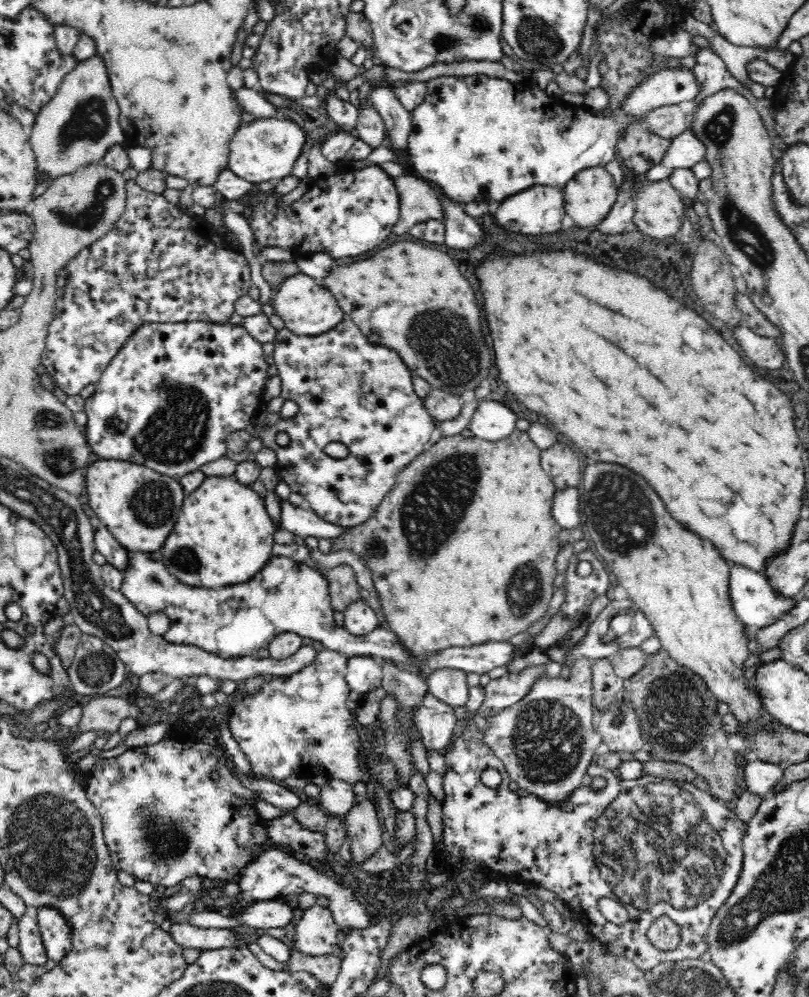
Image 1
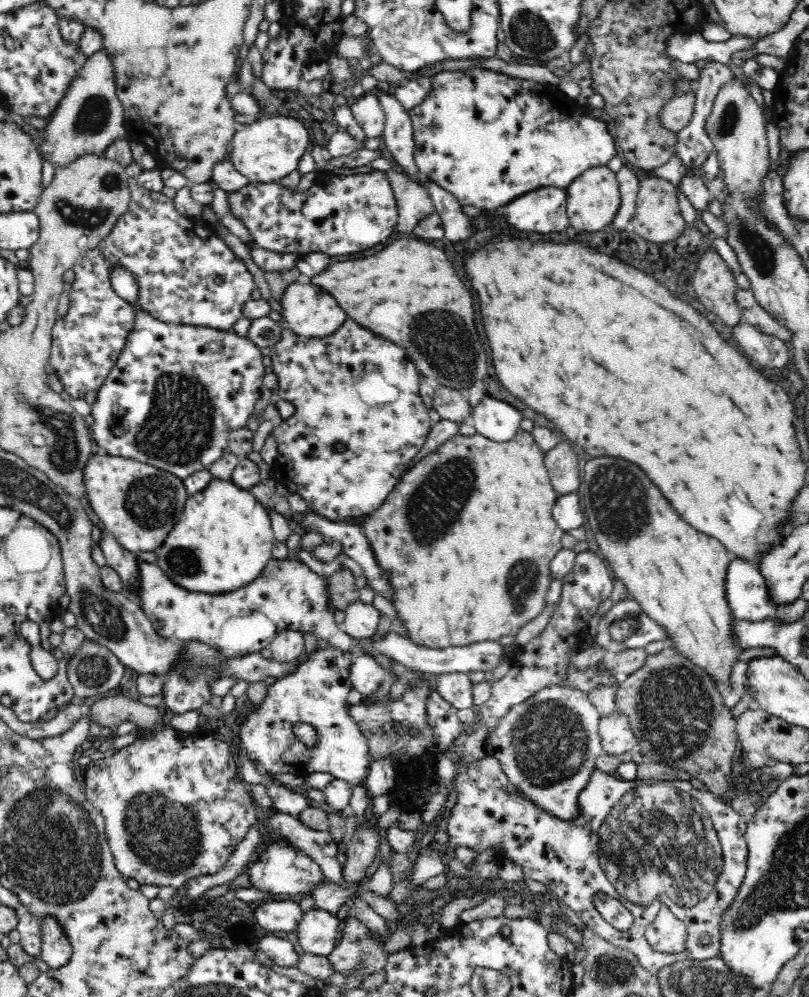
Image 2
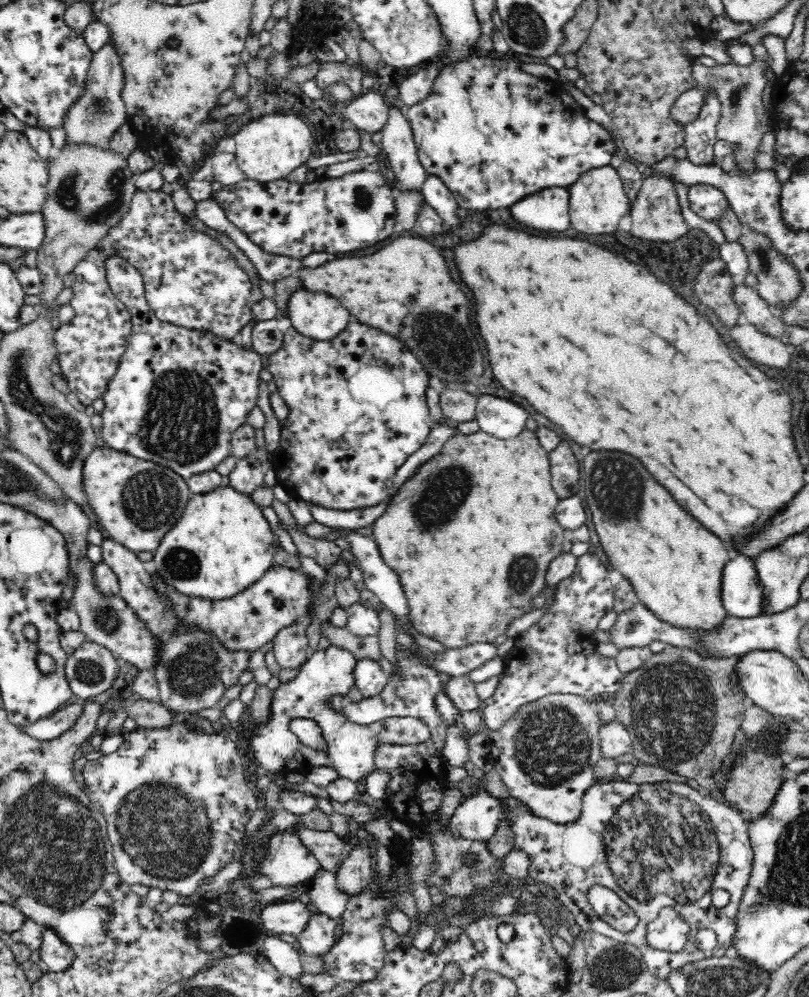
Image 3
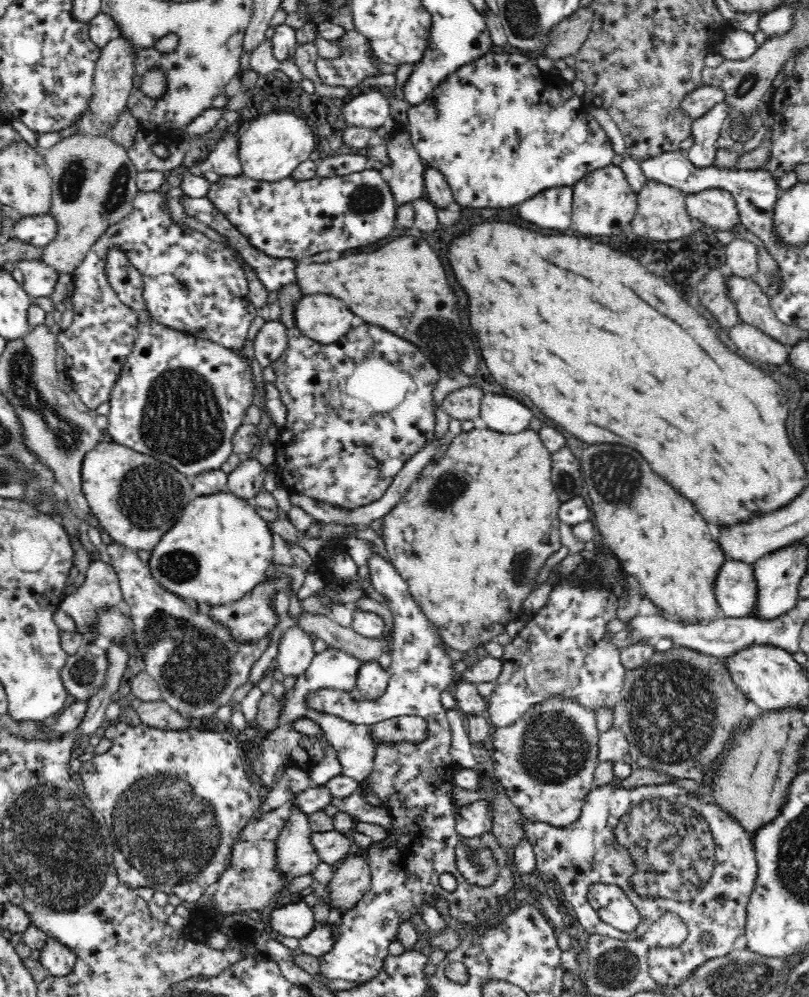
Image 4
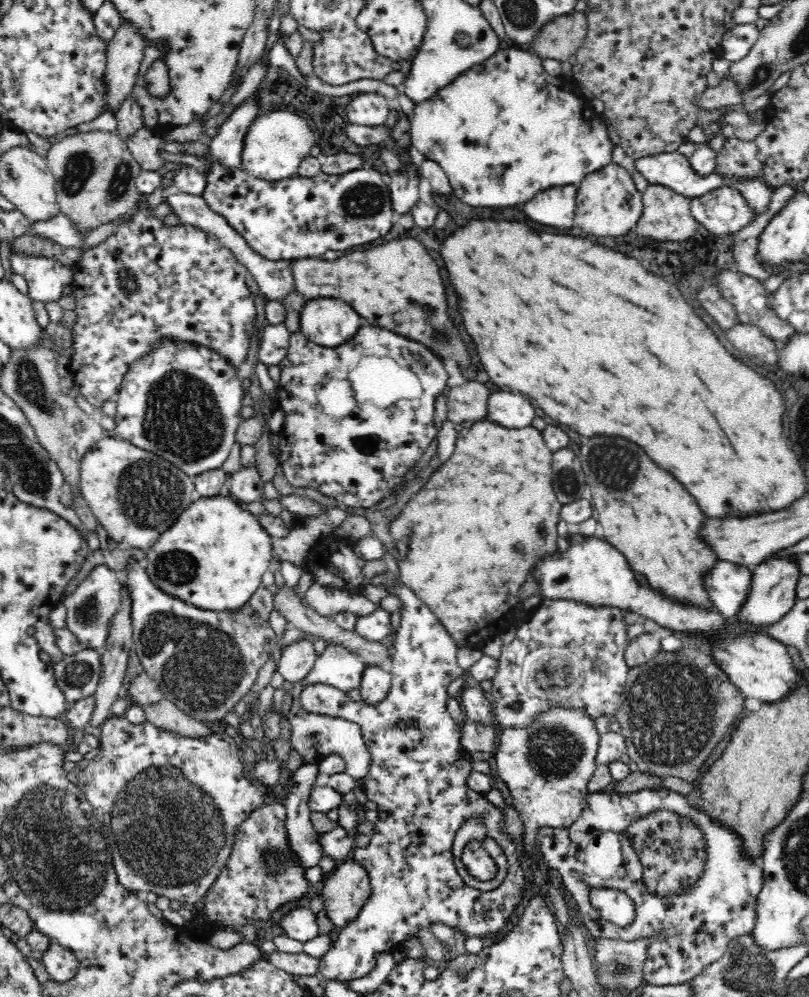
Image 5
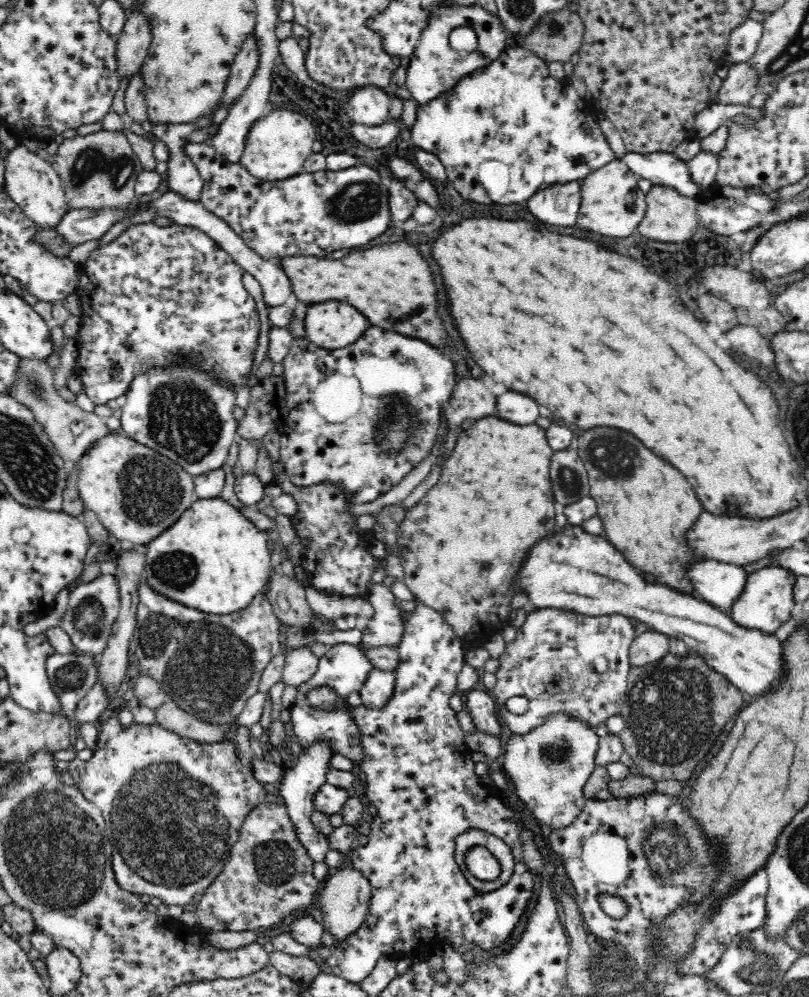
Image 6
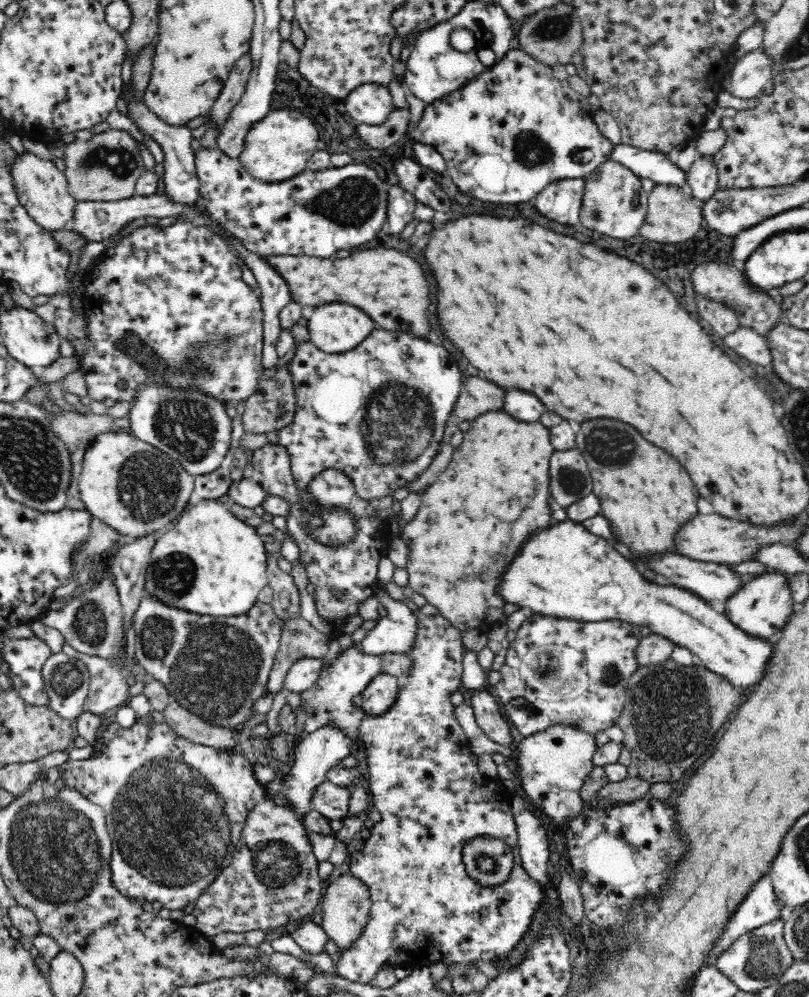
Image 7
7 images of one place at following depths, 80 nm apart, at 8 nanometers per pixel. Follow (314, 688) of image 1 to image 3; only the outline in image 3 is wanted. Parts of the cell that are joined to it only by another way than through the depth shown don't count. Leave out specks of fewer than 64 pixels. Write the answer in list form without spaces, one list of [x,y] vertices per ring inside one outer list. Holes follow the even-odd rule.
[[[331,645],[326,650],[316,650],[310,658],[300,667],[296,677],[285,683],[281,683],[272,690],[272,703],[269,711],[269,720],[266,723],[256,723],[255,728],[250,735],[249,750],[254,753],[254,758],[258,760],[260,767],[269,773],[280,773],[282,776],[294,772],[307,775],[314,768],[332,768],[340,778],[346,778],[356,784],[362,784],[366,776],[369,776],[375,770],[374,752],[379,744],[393,743],[398,745],[419,744],[429,740],[429,729],[426,724],[422,724],[418,718],[388,718],[380,720],[377,724],[356,725],[354,722],[344,717],[344,713],[332,707],[332,697],[346,696],[352,687],[354,687],[354,666],[357,658],[345,648]],[[296,718],[310,719],[316,722],[320,729],[324,741],[326,741],[326,750],[318,752],[314,748],[309,748],[301,744],[297,736],[290,731],[290,722]]]

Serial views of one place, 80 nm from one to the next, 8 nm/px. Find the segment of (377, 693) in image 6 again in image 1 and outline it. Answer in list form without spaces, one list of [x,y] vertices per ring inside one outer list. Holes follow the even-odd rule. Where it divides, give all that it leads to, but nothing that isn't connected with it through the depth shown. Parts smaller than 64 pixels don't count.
[[[348,656],[344,678],[350,690],[355,690],[362,697],[382,686],[382,666],[375,657]]]

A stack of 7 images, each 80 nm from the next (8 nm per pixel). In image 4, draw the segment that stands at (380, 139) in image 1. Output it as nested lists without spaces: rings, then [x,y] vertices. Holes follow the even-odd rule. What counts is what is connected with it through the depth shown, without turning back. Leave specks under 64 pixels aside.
[[[370,90],[347,102],[341,109],[345,122],[368,129],[378,129],[390,122],[390,103],[380,90]]]

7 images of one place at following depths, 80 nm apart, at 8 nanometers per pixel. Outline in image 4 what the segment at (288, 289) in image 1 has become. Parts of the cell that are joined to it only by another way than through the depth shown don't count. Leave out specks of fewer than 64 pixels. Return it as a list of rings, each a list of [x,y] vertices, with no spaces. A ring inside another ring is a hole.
[[[324,294],[304,295],[294,307],[294,324],[304,336],[334,344],[354,325],[356,316],[338,298]]]

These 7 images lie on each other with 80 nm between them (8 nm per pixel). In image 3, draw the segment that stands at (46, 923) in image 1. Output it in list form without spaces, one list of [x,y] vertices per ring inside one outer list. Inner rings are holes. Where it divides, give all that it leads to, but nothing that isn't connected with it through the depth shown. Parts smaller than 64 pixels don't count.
[[[42,926],[42,942],[39,948],[40,958],[52,972],[62,972],[72,964],[75,956],[73,948],[66,944],[55,930]]]

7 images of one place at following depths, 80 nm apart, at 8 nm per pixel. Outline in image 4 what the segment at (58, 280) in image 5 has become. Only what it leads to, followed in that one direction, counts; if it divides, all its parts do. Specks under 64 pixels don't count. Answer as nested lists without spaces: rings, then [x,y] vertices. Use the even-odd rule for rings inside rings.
[[[40,260],[16,262],[23,275],[23,288],[29,297],[49,297],[54,292],[58,274]]]

